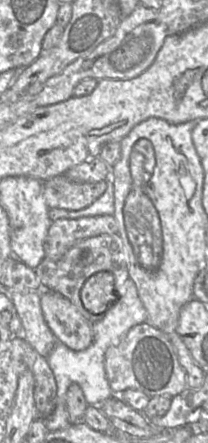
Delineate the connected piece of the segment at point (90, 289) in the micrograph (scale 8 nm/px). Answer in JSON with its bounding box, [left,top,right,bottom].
[80,271,118,314]

